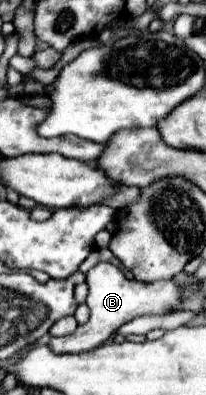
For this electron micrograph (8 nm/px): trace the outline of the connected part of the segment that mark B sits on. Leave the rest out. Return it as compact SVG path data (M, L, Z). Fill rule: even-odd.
M98 263L96 267L92 267L86 273L86 283L90 287L90 293L86 299L86 305L90 307L90 319L88 319L88 323L78 325L78 329L72 335L52 337L50 347L56 353L84 353L94 347L100 347L124 323L128 323L140 315L164 315L170 309L174 309L182 297L182 289L176 285L174 279L154 281L154 283L130 281L112 263Z

